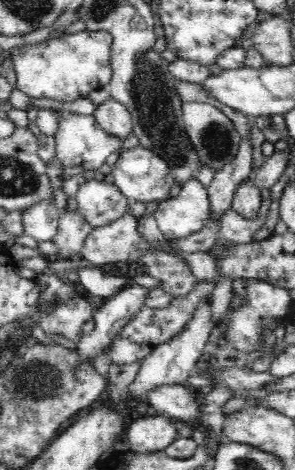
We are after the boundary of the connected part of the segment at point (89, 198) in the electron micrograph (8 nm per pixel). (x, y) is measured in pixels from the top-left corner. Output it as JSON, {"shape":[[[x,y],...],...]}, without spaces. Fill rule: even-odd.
{"shape":[[[87,179],[79,186],[75,198],[77,210],[92,228],[106,226],[122,218],[130,200],[110,179],[104,181]]]}

